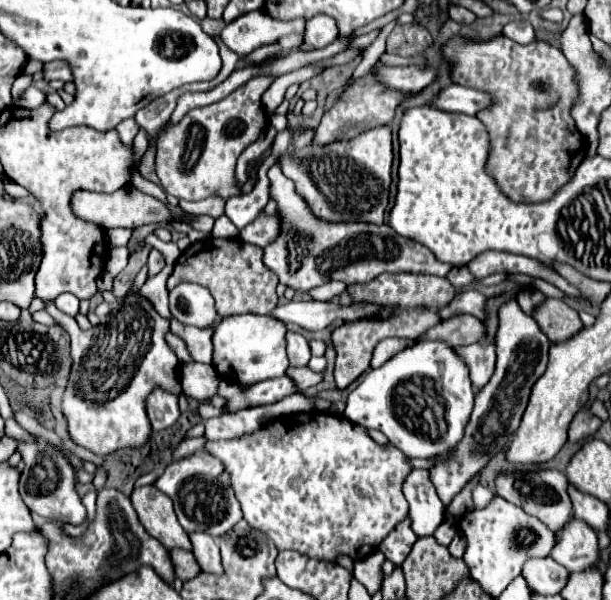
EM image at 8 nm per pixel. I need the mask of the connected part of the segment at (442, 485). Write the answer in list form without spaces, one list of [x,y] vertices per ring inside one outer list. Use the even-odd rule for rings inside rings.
[[[508,301],[500,307],[500,323],[496,333],[496,371],[486,387],[476,395],[474,411],[470,415],[470,423],[466,427],[464,439],[452,453],[448,461],[430,469],[430,479],[434,481],[436,493],[444,505],[450,505],[454,495],[480,471],[488,465],[488,461],[504,449],[506,441],[518,429],[522,413],[528,405],[530,389],[540,379],[546,369],[550,339],[542,333],[540,325],[534,321],[532,315],[526,315],[516,301]]]

